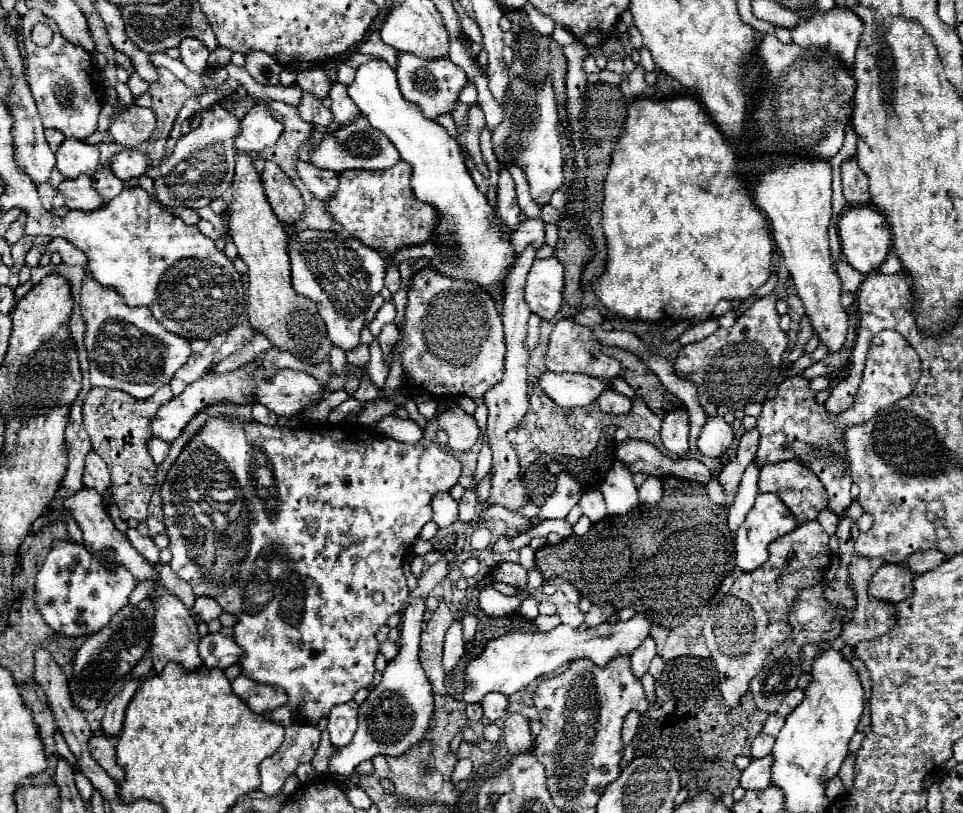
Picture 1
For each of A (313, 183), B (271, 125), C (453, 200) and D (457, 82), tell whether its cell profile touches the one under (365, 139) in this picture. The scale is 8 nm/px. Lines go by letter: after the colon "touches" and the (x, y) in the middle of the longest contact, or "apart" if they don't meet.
A: touches (325, 168)
B: apart
C: touches (382, 133)
D: apart

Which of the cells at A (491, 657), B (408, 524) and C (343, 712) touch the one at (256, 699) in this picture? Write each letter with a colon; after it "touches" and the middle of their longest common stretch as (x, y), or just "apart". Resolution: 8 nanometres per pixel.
A: apart
B: touches (270, 684)
C: apart

